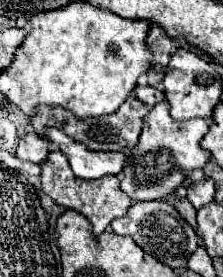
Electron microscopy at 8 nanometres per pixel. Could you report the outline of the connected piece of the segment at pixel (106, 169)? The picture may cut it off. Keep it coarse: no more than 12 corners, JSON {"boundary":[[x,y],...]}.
{"boundary":[[46,127],[44,135],[66,155],[80,179],[116,175],[122,153],[90,151]]}

